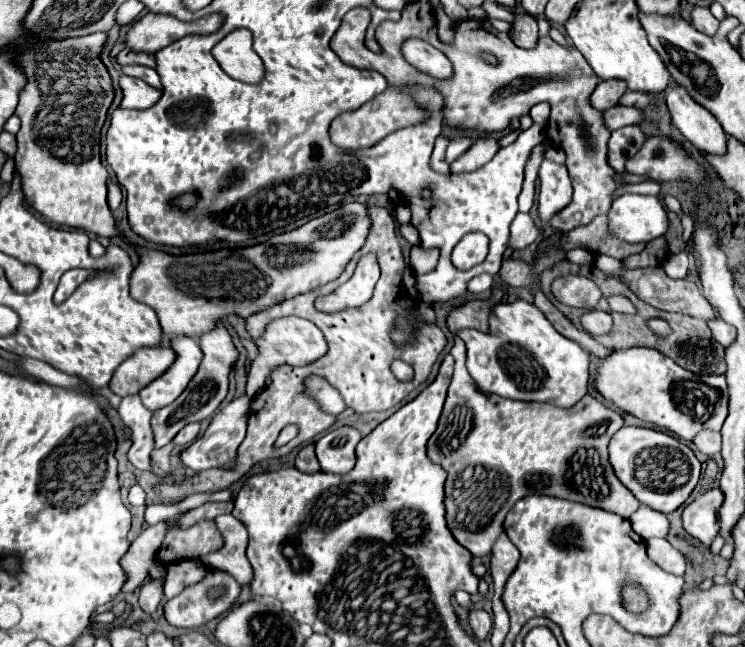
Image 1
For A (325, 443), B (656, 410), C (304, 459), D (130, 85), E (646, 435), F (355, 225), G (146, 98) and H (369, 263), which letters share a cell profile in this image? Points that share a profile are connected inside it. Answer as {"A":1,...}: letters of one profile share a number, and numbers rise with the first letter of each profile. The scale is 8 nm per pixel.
{"A":1,"B":2,"C":3,"D":4,"E":5,"F":6,"G":4,"H":7}

